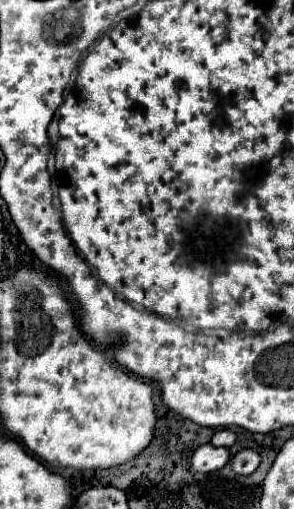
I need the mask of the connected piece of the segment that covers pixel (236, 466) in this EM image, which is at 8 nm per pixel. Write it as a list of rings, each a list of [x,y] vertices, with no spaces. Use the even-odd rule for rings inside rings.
[[[241,449],[233,461],[231,461],[231,467],[237,475],[251,475],[255,473],[255,469],[259,467],[259,453],[253,451],[253,449]]]

